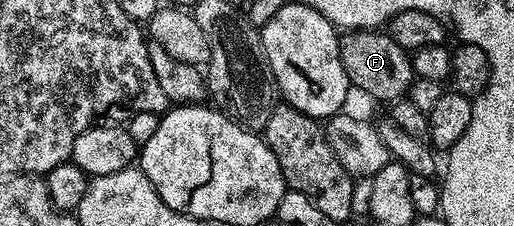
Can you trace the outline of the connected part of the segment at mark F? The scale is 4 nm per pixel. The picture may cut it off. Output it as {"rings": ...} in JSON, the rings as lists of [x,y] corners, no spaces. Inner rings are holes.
{"rings":[[[347,31],[342,34],[339,50],[341,63],[345,67],[345,75],[352,86],[355,85],[363,93],[368,93],[375,101],[394,103],[402,101],[411,92],[411,85],[417,80],[415,68],[411,66],[412,54],[402,49],[390,35],[383,31]]]}

